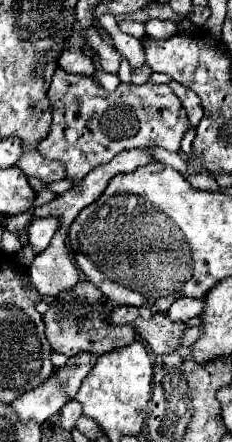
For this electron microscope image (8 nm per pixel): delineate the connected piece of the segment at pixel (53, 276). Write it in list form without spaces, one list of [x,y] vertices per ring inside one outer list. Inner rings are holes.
[[[59,228],[47,248],[45,254],[43,252],[33,260],[33,266],[29,266],[29,276],[31,276],[31,284],[43,294],[43,296],[55,296],[59,292],[71,290],[73,284],[79,282],[79,270],[73,264],[67,244],[67,228]],[[49,260],[53,260],[55,264],[49,264]]]

